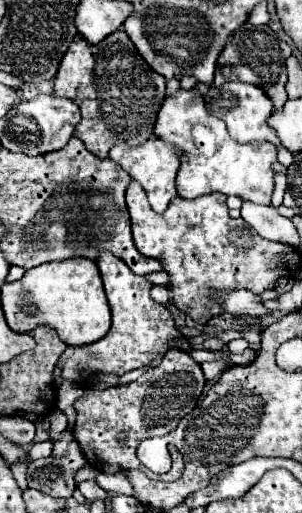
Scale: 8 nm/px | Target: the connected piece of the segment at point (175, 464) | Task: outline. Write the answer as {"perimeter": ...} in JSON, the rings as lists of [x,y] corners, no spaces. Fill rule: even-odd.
{"perimeter":[[[176,451],[172,453],[172,469],[164,475],[156,475],[152,473],[150,469],[144,469],[144,473],[150,477],[150,479],[160,479],[160,481],[176,481],[182,477],[182,471],[184,471],[184,463],[182,463],[182,455]]]}

